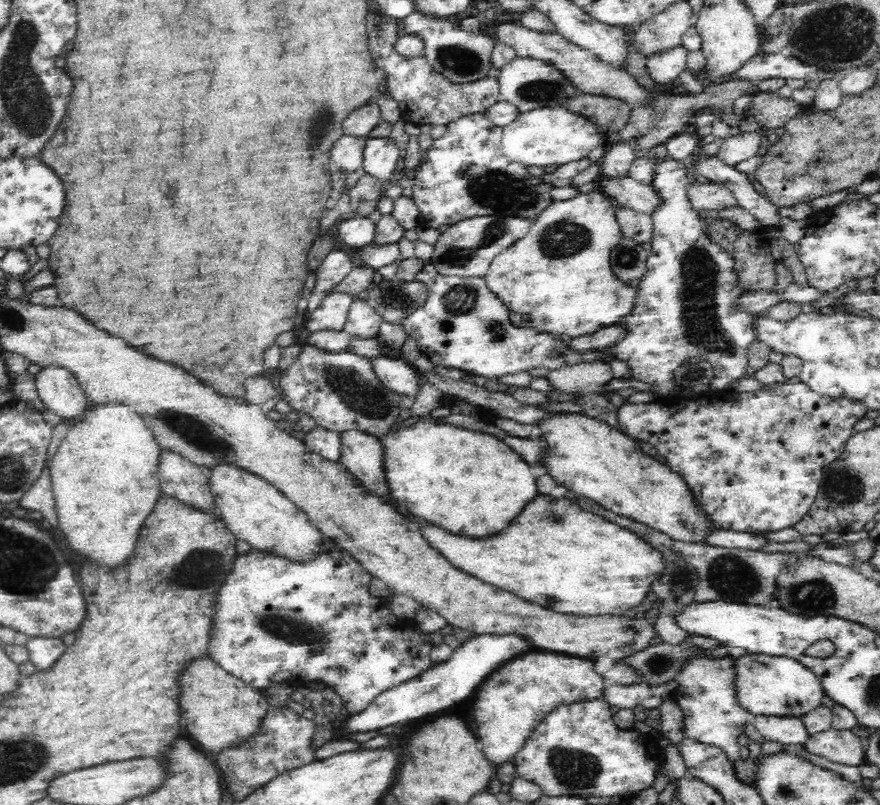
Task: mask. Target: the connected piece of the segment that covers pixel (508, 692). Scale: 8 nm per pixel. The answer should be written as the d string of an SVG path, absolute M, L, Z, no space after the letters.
M526 652L501 664L491 672L478 686L474 698L474 718L478 724L477 738L480 738L480 749L489 761L497 767L512 762L513 754L518 752L523 740L538 726L546 715L559 704L570 701L592 700L603 696L603 677L594 670L594 660L564 656L556 652Z

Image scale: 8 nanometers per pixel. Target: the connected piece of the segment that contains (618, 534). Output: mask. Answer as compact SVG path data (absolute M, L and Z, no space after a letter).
M538 493L528 502L516 514L516 518L502 527L498 534L486 538L452 534L442 525L430 522L420 522L417 527L430 548L437 550L454 568L482 583L512 592L522 600L566 614L624 614L630 604L638 604L638 600L644 600L646 592L653 587L650 584L656 584L654 580L662 576L660 572L665 568L660 552L646 544L637 534L604 520L602 516L587 512L576 500L553 498L543 493Z

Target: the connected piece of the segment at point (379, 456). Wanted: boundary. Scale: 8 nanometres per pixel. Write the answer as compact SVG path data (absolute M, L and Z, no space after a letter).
M356 428L344 429L339 435L340 464L349 468L349 472L362 481L362 485L366 486L370 493L384 498L390 496L384 475L384 452L380 439Z

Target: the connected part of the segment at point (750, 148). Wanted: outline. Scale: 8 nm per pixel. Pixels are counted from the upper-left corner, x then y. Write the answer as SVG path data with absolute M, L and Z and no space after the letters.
M758 131L741 132L737 135L728 136L715 155L726 166L734 167L738 162L748 160L755 154L763 152L762 138L764 138L764 135L758 133Z

